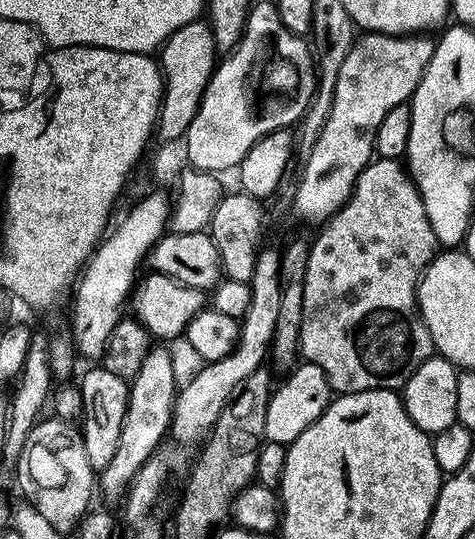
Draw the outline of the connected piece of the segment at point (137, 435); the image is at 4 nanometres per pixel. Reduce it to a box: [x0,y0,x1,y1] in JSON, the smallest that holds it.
[98,347,178,500]

